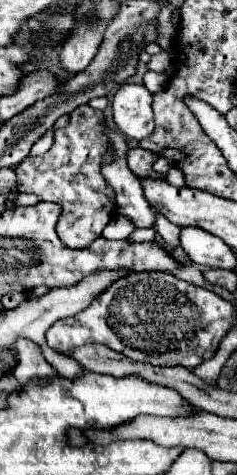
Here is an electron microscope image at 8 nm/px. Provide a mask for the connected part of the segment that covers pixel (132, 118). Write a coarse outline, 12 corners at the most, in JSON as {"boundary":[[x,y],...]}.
{"boundary":[[122,85],[114,123],[130,139],[154,133],[152,93]]}

